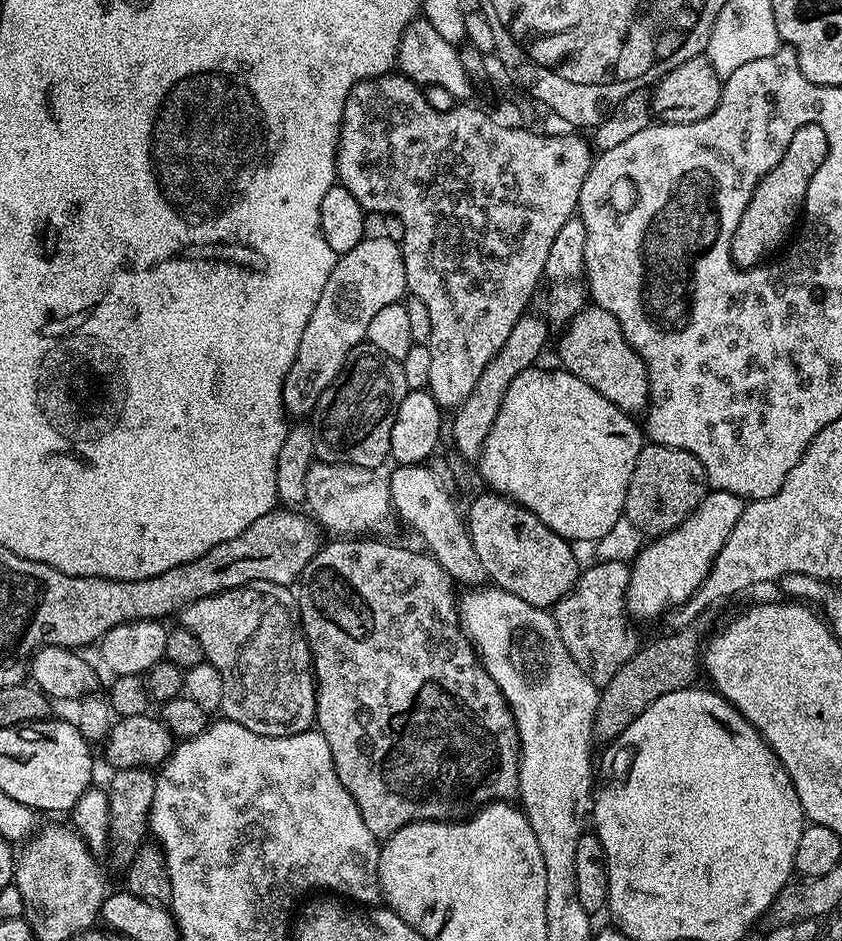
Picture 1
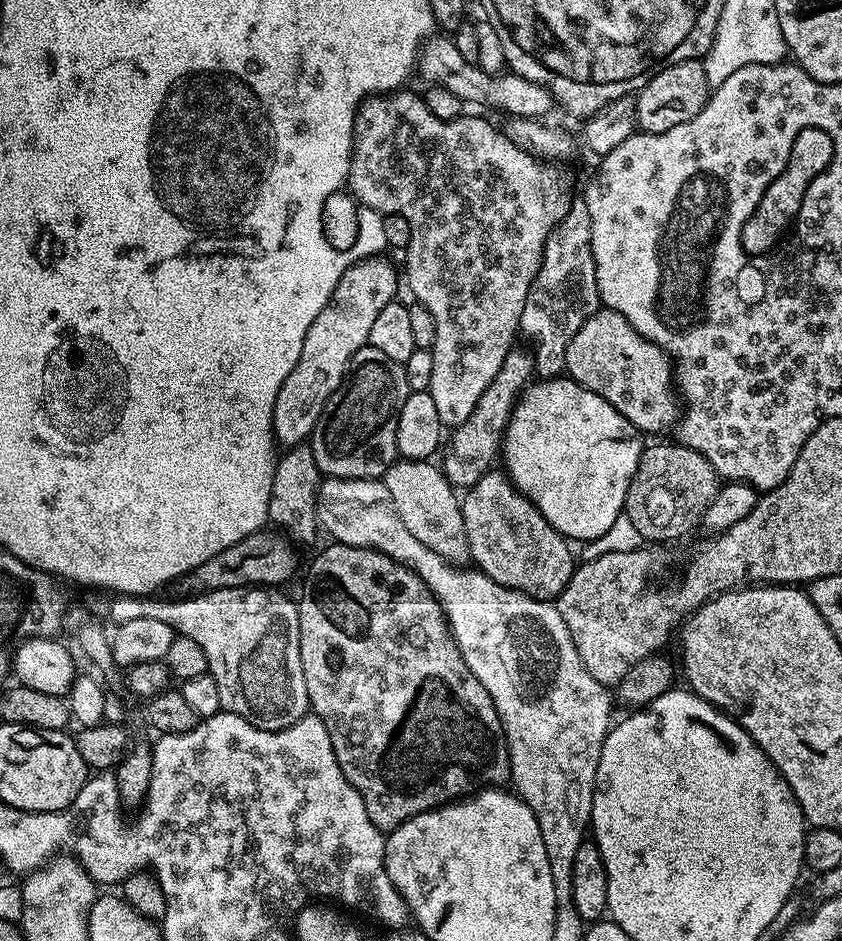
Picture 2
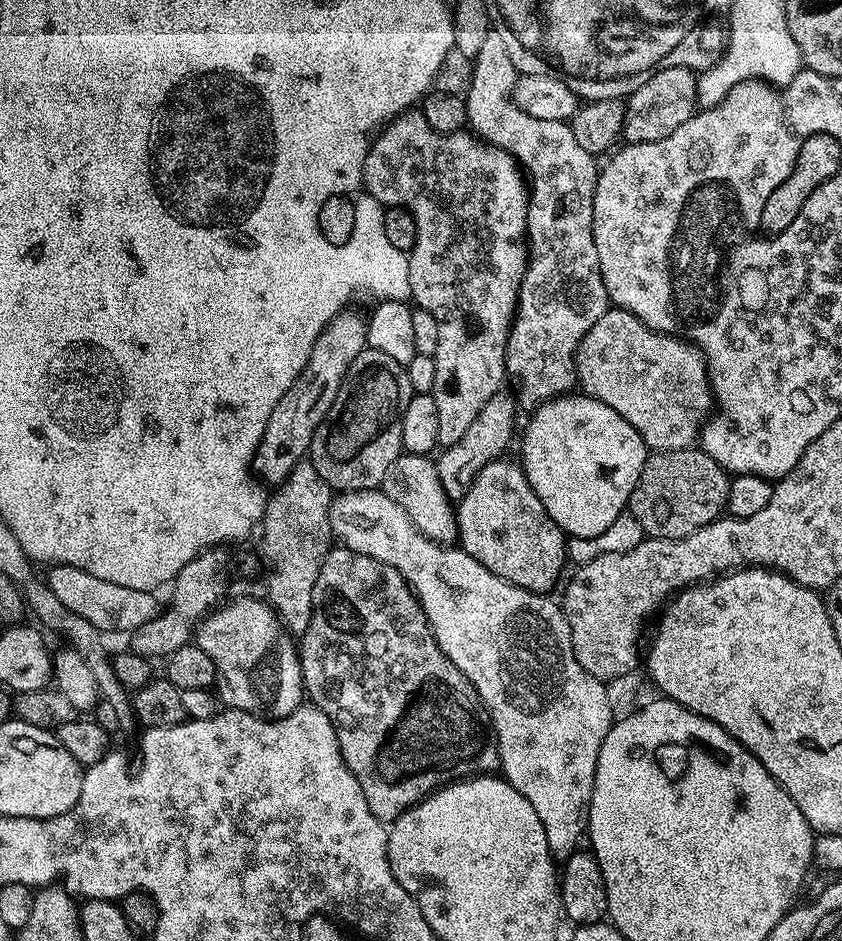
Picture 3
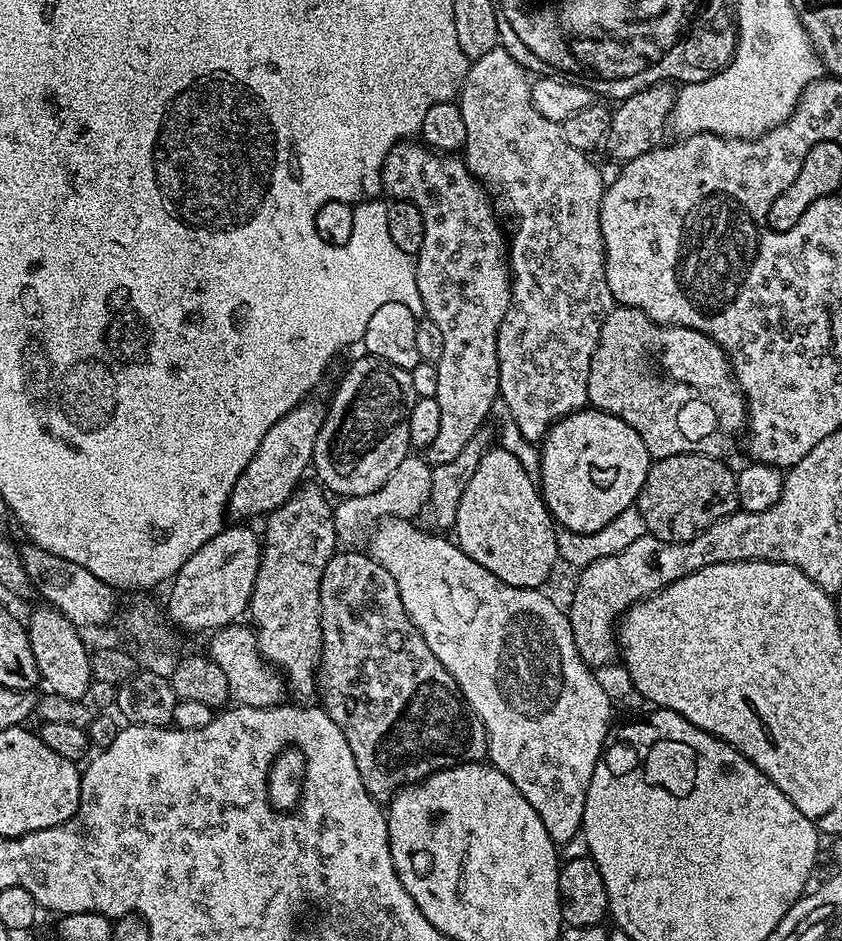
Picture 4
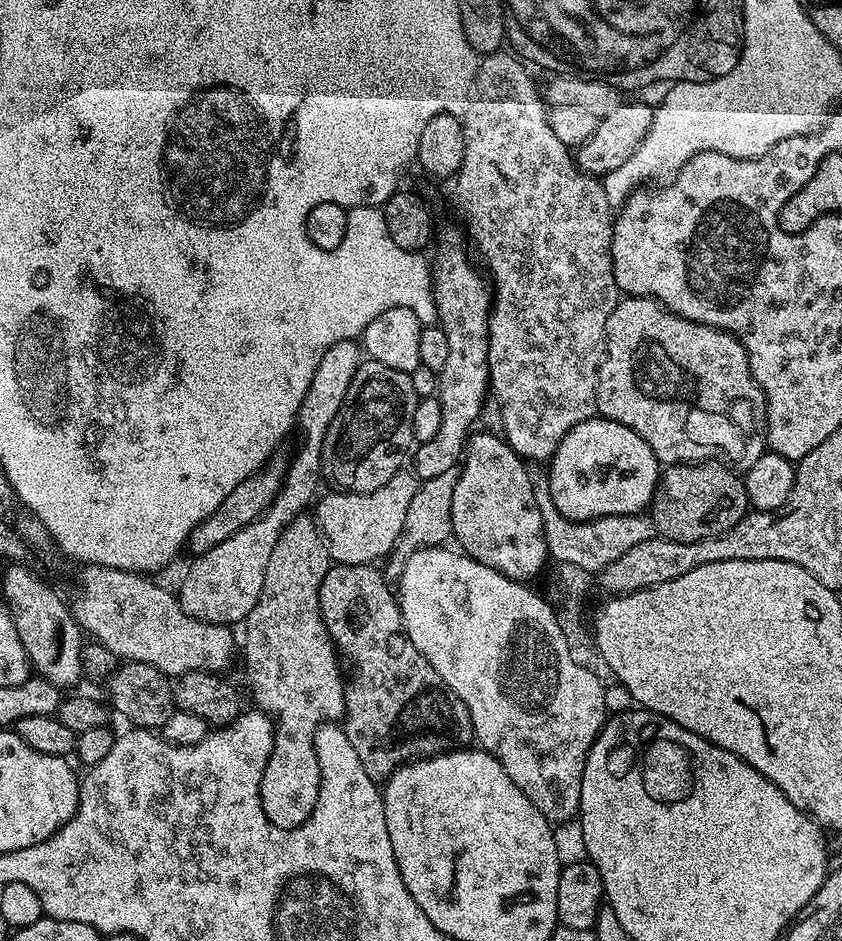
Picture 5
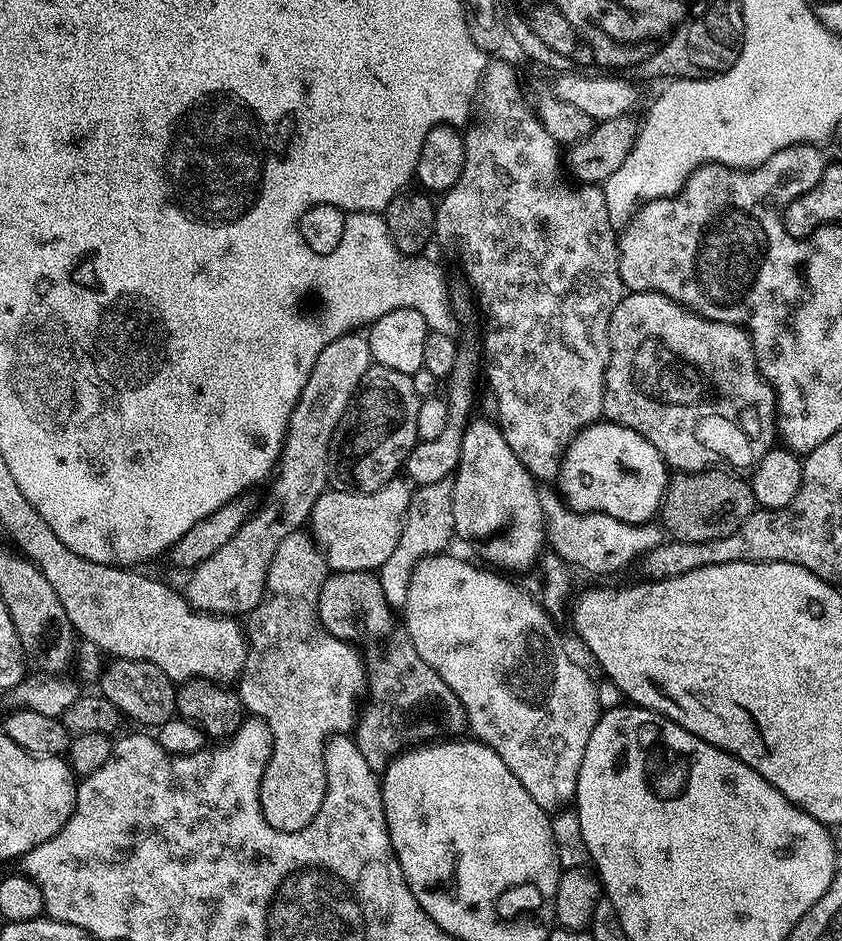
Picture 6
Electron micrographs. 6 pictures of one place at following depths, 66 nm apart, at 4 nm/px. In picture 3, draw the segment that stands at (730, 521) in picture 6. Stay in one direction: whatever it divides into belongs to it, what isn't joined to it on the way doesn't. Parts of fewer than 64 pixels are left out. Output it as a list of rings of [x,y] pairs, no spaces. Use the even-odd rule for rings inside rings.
[[[699,446],[652,452],[642,466],[638,486],[634,486],[630,494],[627,511],[638,518],[645,537],[681,540],[717,519],[725,511],[729,483],[729,473]]]

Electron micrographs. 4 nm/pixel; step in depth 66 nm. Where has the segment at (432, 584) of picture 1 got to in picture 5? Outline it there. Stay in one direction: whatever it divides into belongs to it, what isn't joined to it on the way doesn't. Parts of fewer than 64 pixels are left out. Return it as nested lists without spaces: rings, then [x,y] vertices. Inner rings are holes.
[[[333,563],[332,569],[325,574],[320,580],[320,604],[318,603],[318,611],[320,617],[324,620],[325,633],[332,639],[332,643],[339,655],[352,667],[352,676],[350,672],[350,679],[347,681],[344,690],[344,715],[342,717],[342,727],[346,735],[350,738],[350,746],[354,746],[358,758],[362,761],[362,767],[365,768],[366,774],[372,780],[377,782],[387,781],[388,777],[392,775],[396,769],[409,763],[413,760],[423,760],[430,756],[439,756],[442,752],[450,752],[459,750],[465,746],[471,745],[474,740],[474,733],[472,730],[472,723],[470,722],[470,714],[466,710],[466,706],[456,695],[445,688],[443,684],[436,679],[436,671],[434,666],[430,666],[430,662],[426,662],[426,658],[422,658],[422,654],[418,654],[418,650],[408,641],[408,637],[402,631],[400,623],[400,605],[397,597],[388,589],[389,581],[386,579],[385,573],[380,572],[379,567],[372,564],[338,564]]]

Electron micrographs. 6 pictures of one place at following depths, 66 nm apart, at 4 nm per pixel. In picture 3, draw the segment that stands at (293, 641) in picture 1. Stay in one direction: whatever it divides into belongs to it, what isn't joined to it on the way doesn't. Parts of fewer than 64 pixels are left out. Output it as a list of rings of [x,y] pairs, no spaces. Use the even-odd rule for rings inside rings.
[[[53,564],[47,569],[46,583],[48,588],[78,618],[86,618],[90,626],[97,628],[101,634],[108,632],[125,632],[131,634],[137,628],[161,615],[162,604],[159,604],[153,593],[146,590],[130,590],[130,586],[117,586],[114,582],[102,582],[102,578],[94,578],[94,574],[86,574],[86,570],[78,570],[74,566]],[[244,596],[241,600],[230,600],[221,603],[200,621],[194,633],[194,643],[206,650],[210,662],[214,662],[215,687],[220,688],[218,700],[225,709],[242,710],[261,720],[280,720],[301,707],[306,696],[297,645],[288,641],[289,633],[267,599]]]

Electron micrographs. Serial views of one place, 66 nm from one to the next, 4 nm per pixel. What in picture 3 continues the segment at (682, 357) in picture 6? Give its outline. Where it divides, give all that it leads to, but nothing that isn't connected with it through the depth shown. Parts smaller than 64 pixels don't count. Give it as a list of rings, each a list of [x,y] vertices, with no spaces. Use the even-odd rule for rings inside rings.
[[[615,306],[609,307],[608,312],[602,314],[598,322],[594,322],[578,346],[576,378],[583,395],[592,396],[598,402],[606,402],[610,410],[622,414],[622,418],[626,418],[626,422],[638,430],[645,446],[652,452],[693,447],[704,421],[714,408],[712,385],[708,382],[708,366],[700,349],[679,336],[650,330],[650,326],[634,318],[634,314]]]

